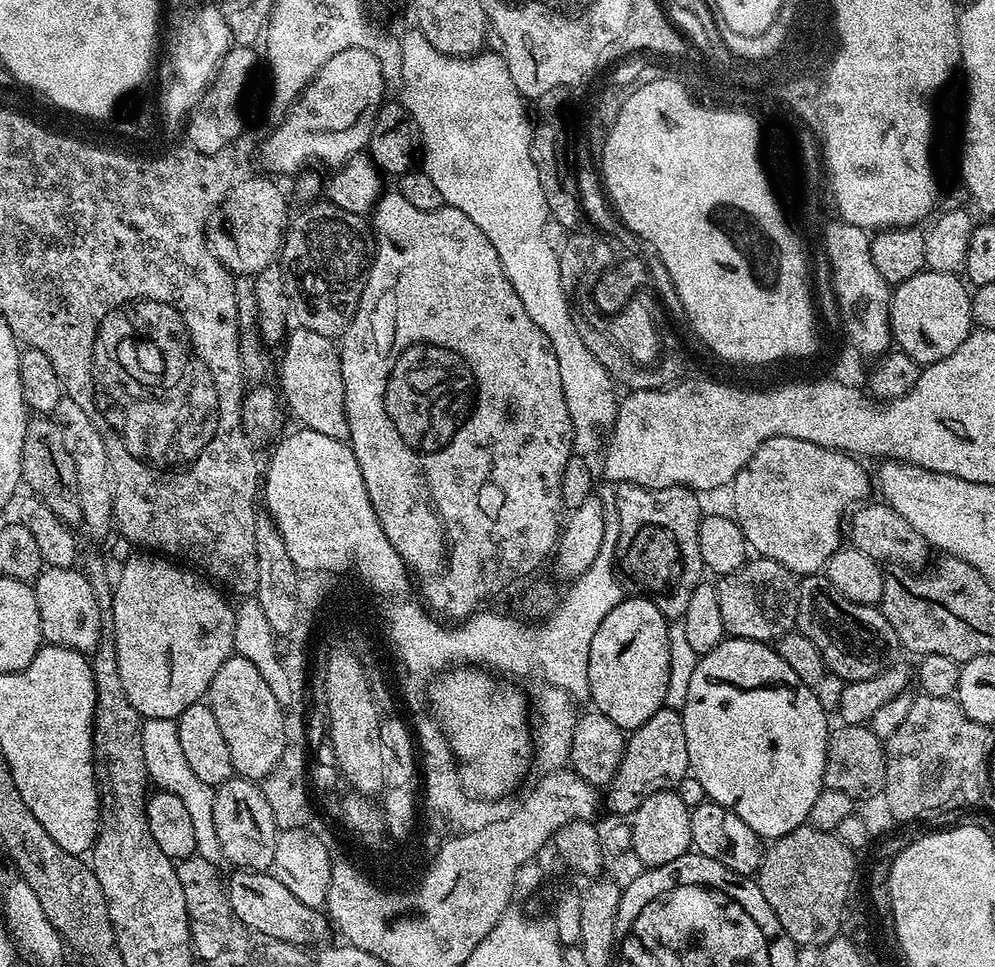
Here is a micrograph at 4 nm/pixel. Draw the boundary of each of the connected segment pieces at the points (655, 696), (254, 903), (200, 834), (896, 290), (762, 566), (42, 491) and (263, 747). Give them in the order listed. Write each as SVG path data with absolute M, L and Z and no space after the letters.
M635 594L629 598L621 599L618 606L614 606L614 610L610 610L610 614L606 614L606 618L602 618L602 626L598 626L598 630L594 634L594 642L590 642L590 658L588 659L588 696L593 700L595 711L600 712L606 718L610 718L610 722L614 722L619 728L631 730L642 726L642 722L646 722L646 718L650 718L658 709L665 707L664 699L666 698L666 686L670 682L670 646L668 645L668 626L669 621L658 610L658 606L653 600L645 598L643 595Z
M236 870L231 874L233 876L227 877L226 880L228 901L236 917L246 926L250 926L262 934L270 934L270 938L278 938L291 944L309 946L308 944L321 943L320 945L323 945L325 943L323 940L328 936L328 928L330 932L329 917L321 909L306 906L306 902L298 902L298 898L294 898L294 894L290 894L290 890L286 890L286 886L282 886L280 879L271 871L250 872L247 870Z
M154 717L145 719L142 726L142 758L146 758L146 770L149 781L159 791L178 794L182 798L186 811L194 822L194 842L196 851L206 862L219 865L224 860L222 854L222 842L218 842L218 830L214 830L214 798L215 788L211 788L206 782L190 770L190 762L186 762L186 754L182 754L182 745L178 739L178 726L175 719L166 717Z
M921 270L891 289L888 301L888 324L892 327L895 347L905 352L915 364L927 366L954 354L962 342L974 331L972 322L972 297L967 283L954 272L933 272Z
M763 558L749 559L738 571L715 581L725 633L737 640L775 642L798 624L798 580L789 568Z
M36 414L29 419L26 438L22 442L23 483L33 497L44 502L62 522L69 526L79 525L82 521L82 502L78 498L78 478L74 474L74 458L66 450L62 430L55 419L44 414Z
M232 654L214 674L206 696L214 710L214 718L218 718L220 724L245 732L241 744L234 734L228 736L233 773L243 776L245 780L262 782L278 766L289 737L286 717L284 718L285 709L274 698L274 693L268 687L266 679L262 678L261 671L246 658Z

